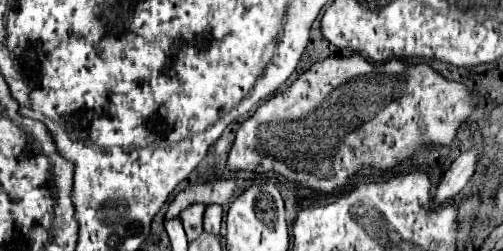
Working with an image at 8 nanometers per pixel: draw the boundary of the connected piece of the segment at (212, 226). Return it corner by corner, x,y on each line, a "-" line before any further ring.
208,206
206,214
204,214
204,230
218,234
220,232
220,224
222,224
222,206

